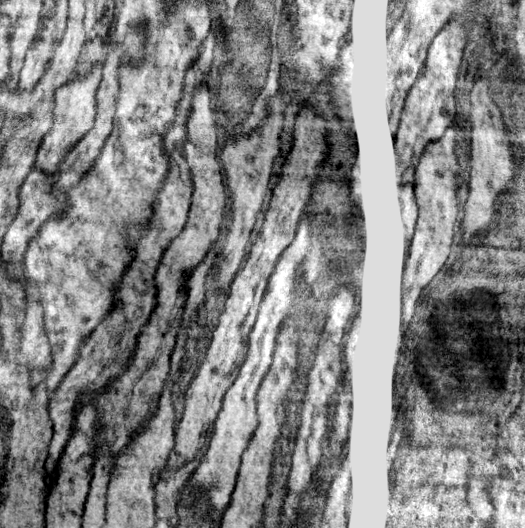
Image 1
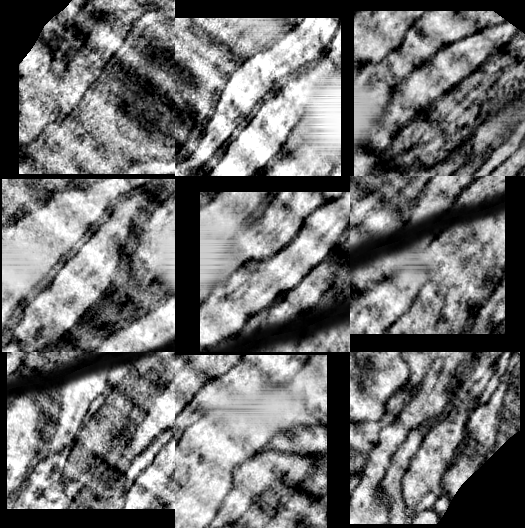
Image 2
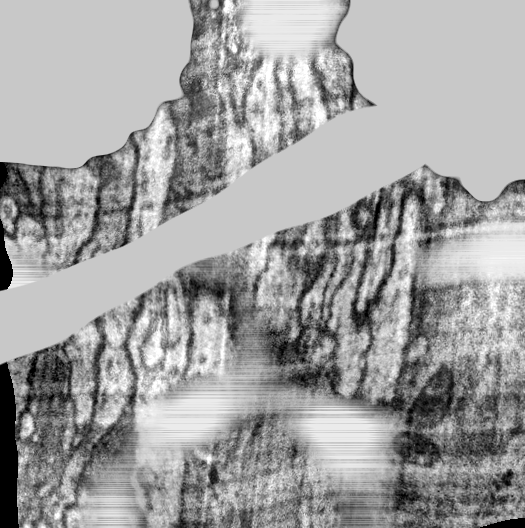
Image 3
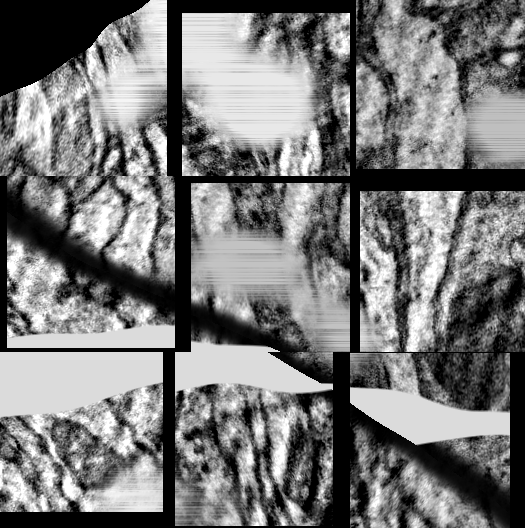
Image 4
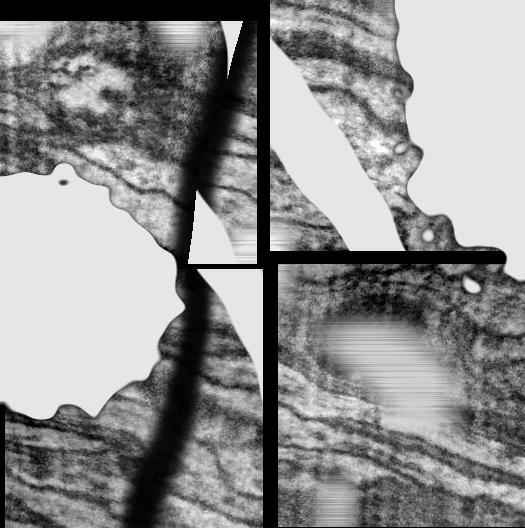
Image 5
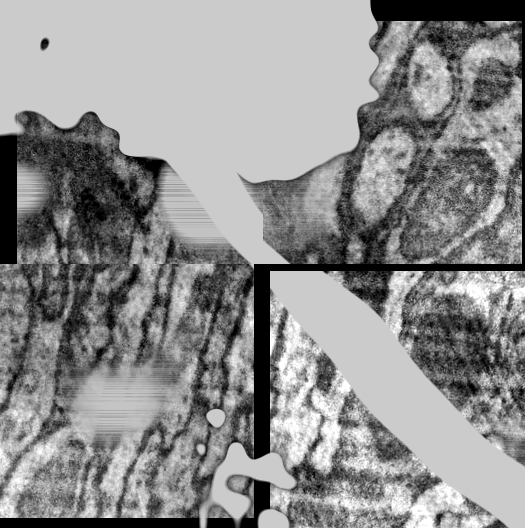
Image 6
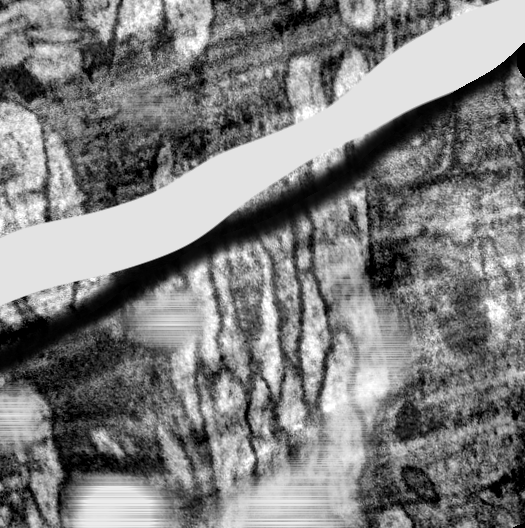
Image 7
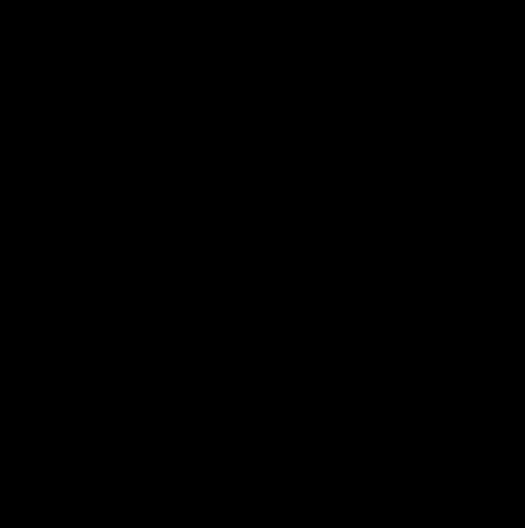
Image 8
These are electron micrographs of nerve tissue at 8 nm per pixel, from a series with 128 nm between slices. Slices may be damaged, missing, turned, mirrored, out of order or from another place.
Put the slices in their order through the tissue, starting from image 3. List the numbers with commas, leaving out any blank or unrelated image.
3, 7, 6, 4, 2, 1, 5

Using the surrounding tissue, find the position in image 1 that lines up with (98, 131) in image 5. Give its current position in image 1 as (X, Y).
(448, 75)

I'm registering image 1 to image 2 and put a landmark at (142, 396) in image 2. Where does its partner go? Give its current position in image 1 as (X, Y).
(235, 50)

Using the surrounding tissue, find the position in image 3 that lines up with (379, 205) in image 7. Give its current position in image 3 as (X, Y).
(463, 202)

